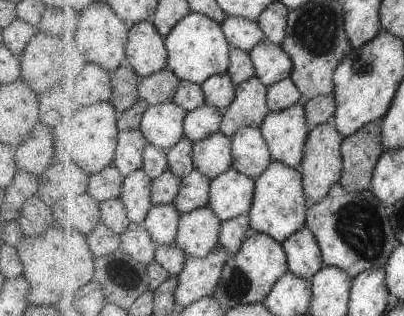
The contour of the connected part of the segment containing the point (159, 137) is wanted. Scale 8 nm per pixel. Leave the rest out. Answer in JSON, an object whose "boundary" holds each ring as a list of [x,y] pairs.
{"boundary":[[[175,102],[149,105],[140,130],[150,145],[169,151],[185,137],[184,123],[188,113]]]}

